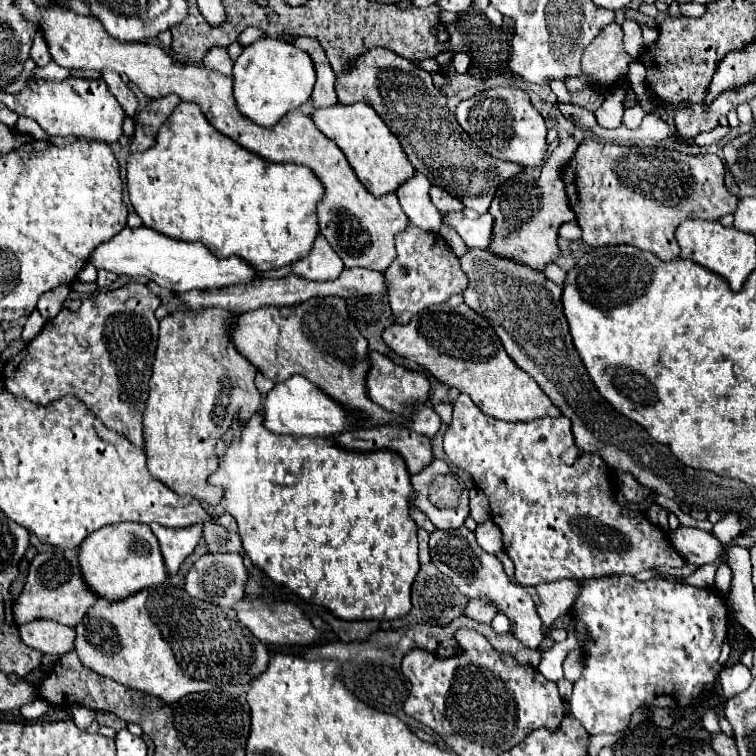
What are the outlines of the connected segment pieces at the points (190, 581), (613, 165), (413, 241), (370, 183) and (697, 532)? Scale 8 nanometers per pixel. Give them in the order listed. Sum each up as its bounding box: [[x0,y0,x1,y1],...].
[[186,555,246,607],[562,137,738,261],[384,225,468,323],[310,103,414,197],[668,525,728,567]]

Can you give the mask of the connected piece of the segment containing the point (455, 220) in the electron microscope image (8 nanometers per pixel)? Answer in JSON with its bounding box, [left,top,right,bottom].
[442,209,492,249]

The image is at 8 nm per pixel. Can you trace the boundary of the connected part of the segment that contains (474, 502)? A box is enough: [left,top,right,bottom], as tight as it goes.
[470,489,490,523]

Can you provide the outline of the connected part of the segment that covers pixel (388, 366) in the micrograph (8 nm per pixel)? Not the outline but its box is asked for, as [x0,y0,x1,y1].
[366,351,430,413]

